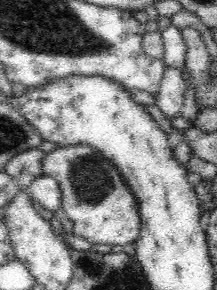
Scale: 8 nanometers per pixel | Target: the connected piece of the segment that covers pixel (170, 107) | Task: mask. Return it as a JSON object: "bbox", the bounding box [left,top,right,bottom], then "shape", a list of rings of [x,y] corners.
{"bbox":[154,68,187,119],"shape":[[[164,68],[160,90],[154,95],[155,105],[166,118],[171,119],[178,116],[178,112],[182,110],[184,91],[187,87],[182,79],[182,72],[178,69]]]}

